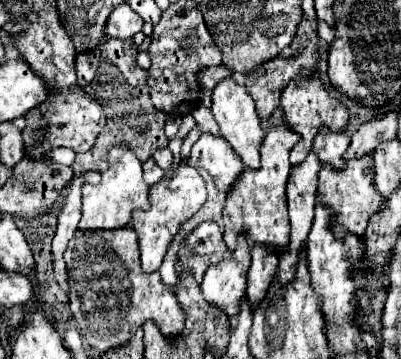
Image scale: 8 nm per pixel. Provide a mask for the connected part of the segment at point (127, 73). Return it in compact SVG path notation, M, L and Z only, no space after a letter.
M105 38L101 42L101 48L77 56L77 82L81 84L83 92L93 96L103 106L107 124L99 134L97 144L87 154L77 154L73 164L75 176L85 174L89 170L105 172L105 152L109 152L113 144L121 144L121 140L125 140L125 144L129 144L129 148L135 150L135 156L141 162L151 158L155 150L165 148L169 144L169 138L165 136L163 130L167 116L165 112L157 112L157 108L153 108L147 84L149 74L135 64L135 58L137 46L133 44L131 38L129 40Z

